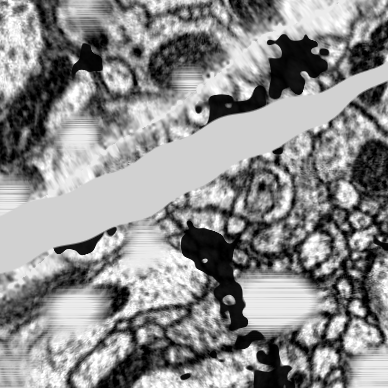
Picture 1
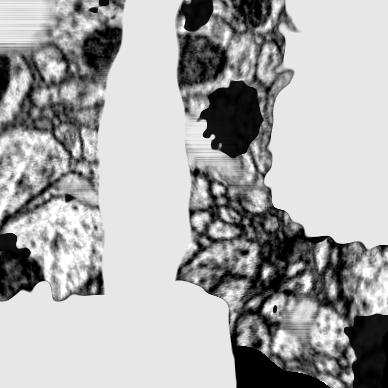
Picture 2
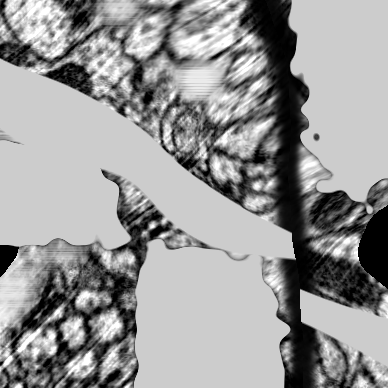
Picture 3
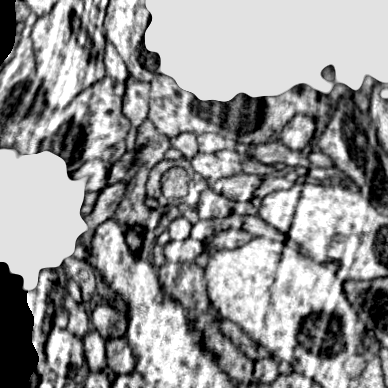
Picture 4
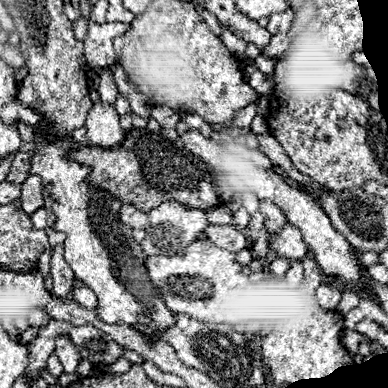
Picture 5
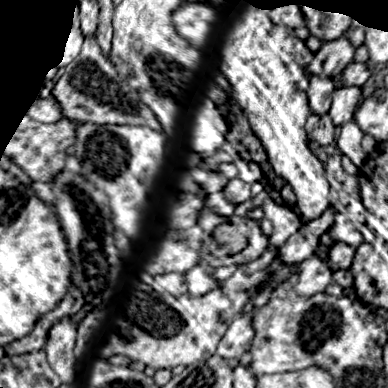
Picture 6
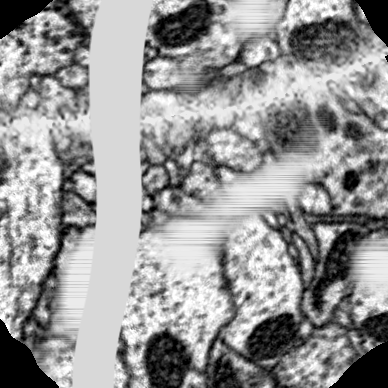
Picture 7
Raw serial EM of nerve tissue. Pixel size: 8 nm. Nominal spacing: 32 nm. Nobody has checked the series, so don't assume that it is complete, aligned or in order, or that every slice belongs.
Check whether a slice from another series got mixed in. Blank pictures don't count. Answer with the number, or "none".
5

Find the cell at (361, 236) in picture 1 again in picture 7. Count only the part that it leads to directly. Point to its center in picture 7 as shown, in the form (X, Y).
(55, 99)

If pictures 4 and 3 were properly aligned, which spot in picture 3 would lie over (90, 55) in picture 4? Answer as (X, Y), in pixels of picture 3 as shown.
(84, 8)

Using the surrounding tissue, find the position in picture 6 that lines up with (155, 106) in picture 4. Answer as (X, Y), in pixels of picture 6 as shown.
(220, 328)

